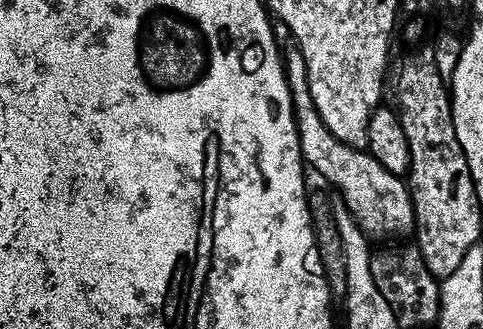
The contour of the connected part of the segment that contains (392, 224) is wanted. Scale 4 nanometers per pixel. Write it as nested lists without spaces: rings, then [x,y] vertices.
[[[295,45],[289,47],[283,50],[282,58],[287,73],[288,87],[291,90],[292,106],[295,109],[300,152],[305,164],[340,191],[345,201],[343,203],[345,208],[369,238],[396,235],[390,237],[393,238],[403,236],[400,234],[406,232],[409,234],[415,226],[415,219],[411,191],[405,180],[386,170],[367,150],[346,146],[329,133],[320,114],[317,113],[313,98],[310,97],[305,58],[302,57],[299,47]]]

